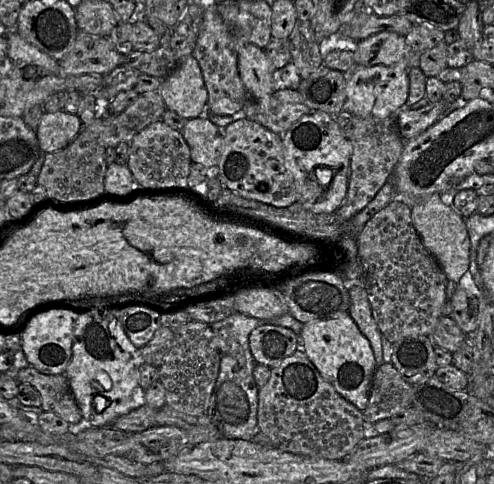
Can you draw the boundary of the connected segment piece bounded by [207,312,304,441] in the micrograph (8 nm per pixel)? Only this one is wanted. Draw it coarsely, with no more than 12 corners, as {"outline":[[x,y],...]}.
{"outline":[[239,312],[210,325],[221,360],[207,415],[223,438],[259,432],[257,362],[249,335],[266,322],[304,325],[290,313]]}

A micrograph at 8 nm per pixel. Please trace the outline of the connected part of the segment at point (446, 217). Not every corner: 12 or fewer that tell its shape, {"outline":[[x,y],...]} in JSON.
{"outline":[[451,194],[412,206],[412,222],[448,281],[469,270],[470,239]]}

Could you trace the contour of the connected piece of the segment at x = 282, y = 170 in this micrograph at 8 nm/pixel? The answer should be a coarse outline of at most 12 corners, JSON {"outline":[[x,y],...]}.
{"outline":[[238,119],[222,130],[223,186],[298,202],[282,136]]}

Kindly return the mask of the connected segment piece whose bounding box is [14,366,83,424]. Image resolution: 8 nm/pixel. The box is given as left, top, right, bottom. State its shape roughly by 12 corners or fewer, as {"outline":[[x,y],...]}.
{"outline":[[28,366],[18,383],[40,392],[43,411],[69,424],[82,420],[66,374]]}

